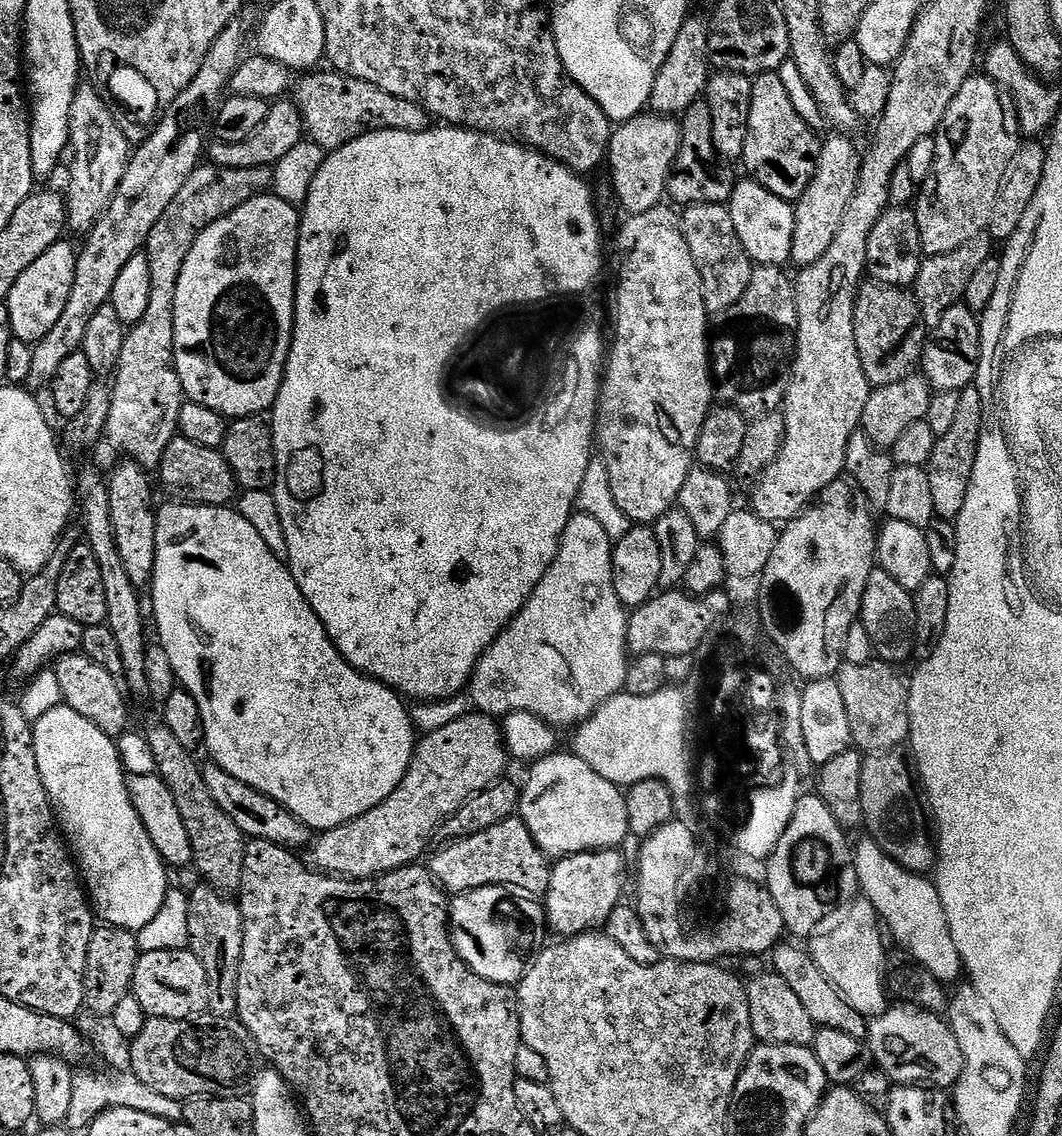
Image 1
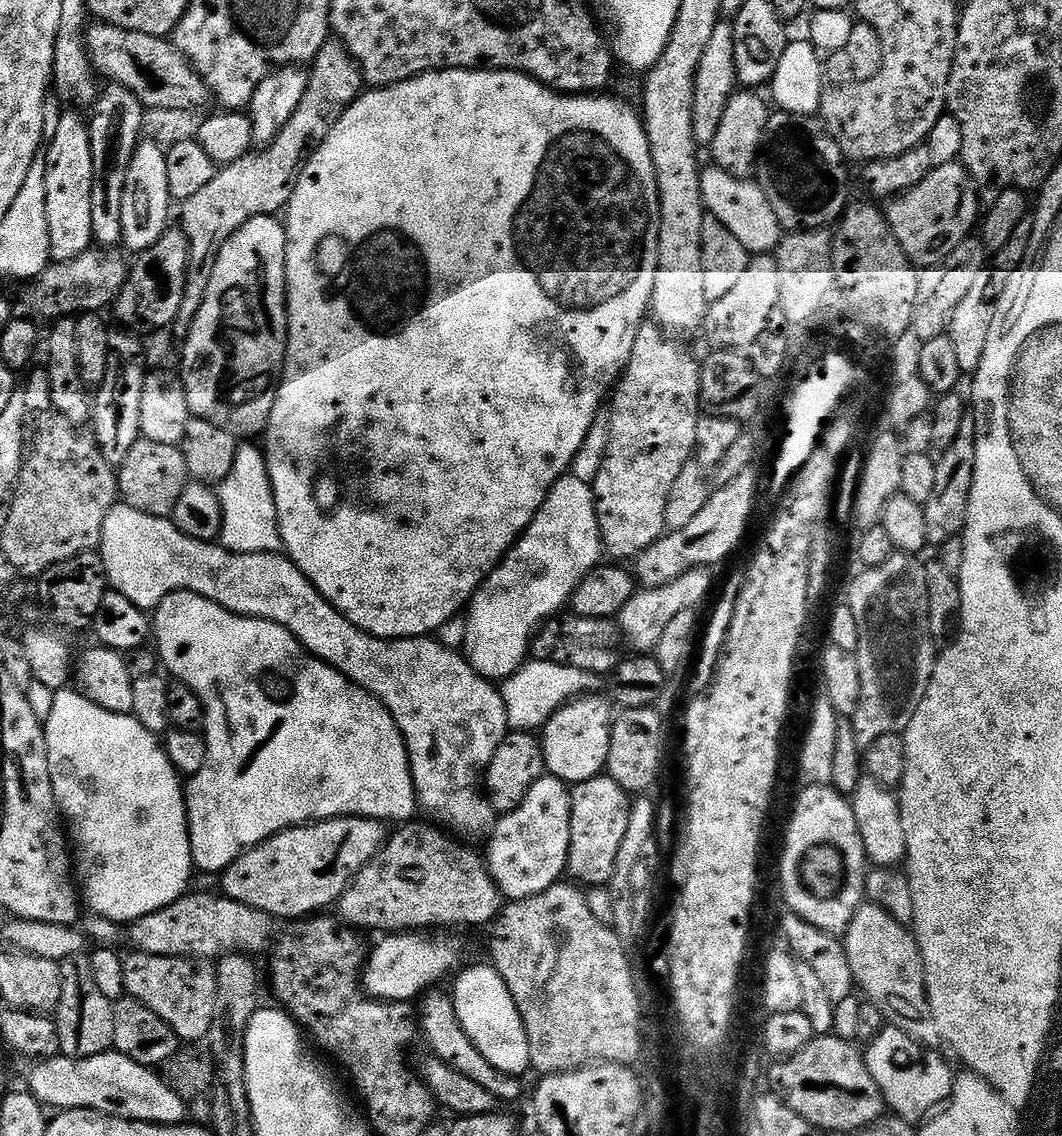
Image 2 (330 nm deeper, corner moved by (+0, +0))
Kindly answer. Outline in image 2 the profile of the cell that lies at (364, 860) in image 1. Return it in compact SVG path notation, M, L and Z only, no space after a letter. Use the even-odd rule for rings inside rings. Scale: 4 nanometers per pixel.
M337 816L334 820L321 820L303 826L288 829L271 836L256 848L242 853L229 868L224 869L223 895L229 900L237 900L240 904L250 906L267 916L296 922L313 914L323 913L337 903L348 885L355 880L357 874L372 861L385 843L385 825L378 820L370 820L367 816Z

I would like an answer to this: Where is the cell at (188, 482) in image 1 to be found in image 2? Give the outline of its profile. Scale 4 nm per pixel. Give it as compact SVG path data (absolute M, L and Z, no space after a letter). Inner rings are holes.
M141 438L134 442L134 450L130 450L125 460L118 467L119 499L134 510L142 510L142 514L171 517L178 506L178 498L182 498L182 490L190 482L186 470L186 458L177 446L162 446L162 442L150 442Z

